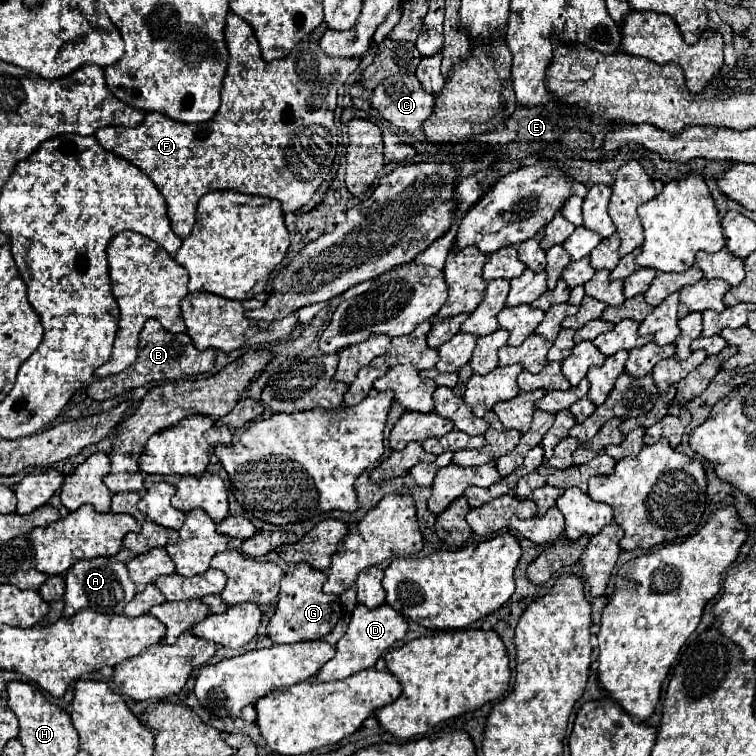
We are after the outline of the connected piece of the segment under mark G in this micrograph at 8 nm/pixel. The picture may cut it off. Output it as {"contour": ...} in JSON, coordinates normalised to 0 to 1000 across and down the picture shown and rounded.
{"contour":[[[405,743],[392,746],[384,757],[376,759],[376,765],[370,770],[368,802],[365,802],[365,810],[357,820],[357,825],[354,825],[354,844],[360,844],[362,852],[423,847],[444,828],[444,823],[452,815],[450,788],[429,786],[426,783],[429,770],[431,770],[431,759],[423,754],[415,754]]]}

